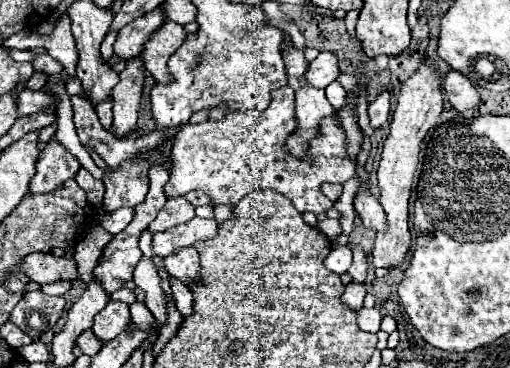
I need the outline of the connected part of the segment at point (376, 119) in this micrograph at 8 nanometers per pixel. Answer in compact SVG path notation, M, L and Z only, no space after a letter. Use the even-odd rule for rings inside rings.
M386 90L386 92L378 94L378 98L374 102L368 104L370 126L372 128L380 128L388 120L388 112L390 112L390 92Z

